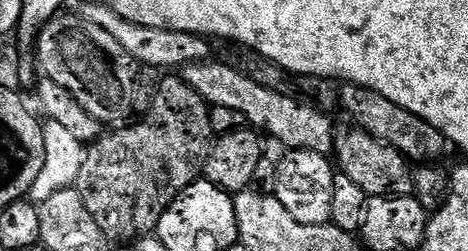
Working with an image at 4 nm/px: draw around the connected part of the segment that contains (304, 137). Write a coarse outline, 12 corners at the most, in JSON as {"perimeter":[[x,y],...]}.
{"perimeter":[[218,60],[182,67],[208,106],[233,108],[287,150],[332,153],[332,119]]}

